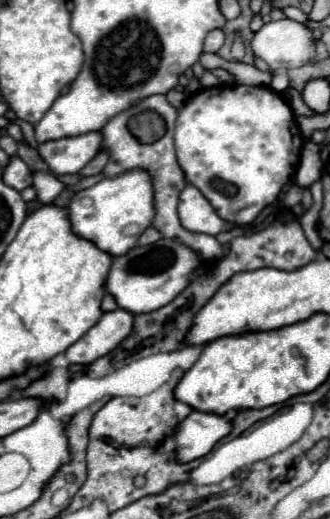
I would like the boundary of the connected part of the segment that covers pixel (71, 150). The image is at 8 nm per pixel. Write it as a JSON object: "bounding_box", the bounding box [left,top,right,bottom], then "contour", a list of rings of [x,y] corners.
{"bounding_box":[16,119,100,176],"contour":[[[20,119],[16,123],[21,127],[25,141],[38,151],[54,176],[80,172],[100,152],[100,132],[88,132],[82,136],[62,138],[39,146],[33,125]]]}

